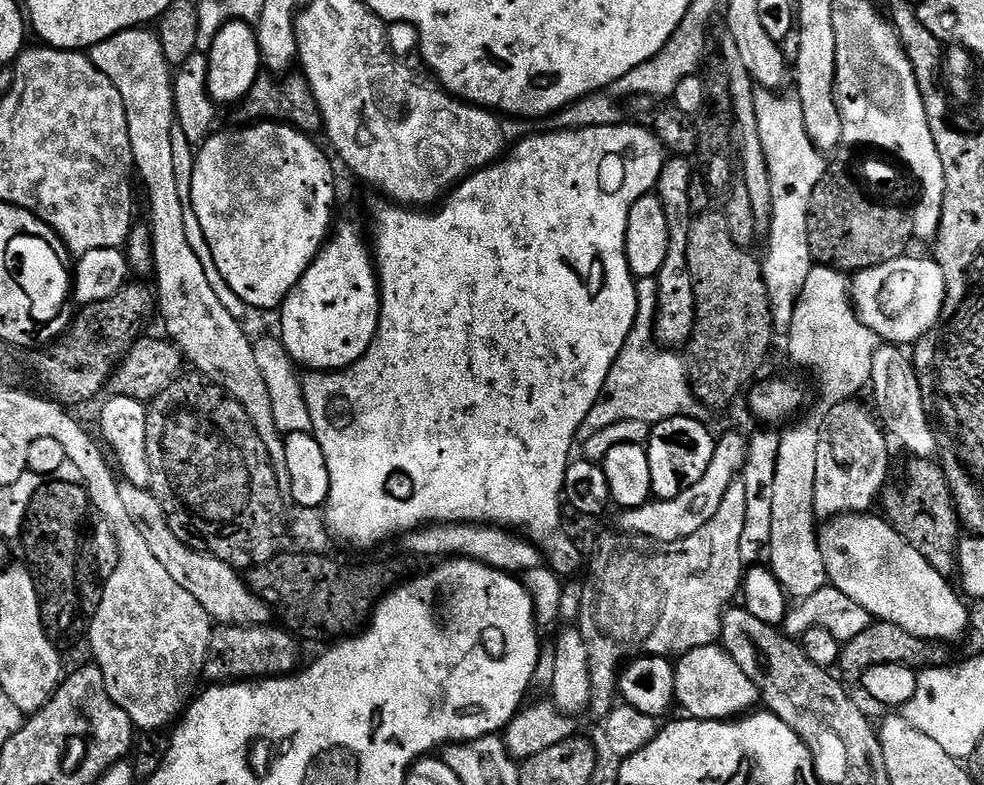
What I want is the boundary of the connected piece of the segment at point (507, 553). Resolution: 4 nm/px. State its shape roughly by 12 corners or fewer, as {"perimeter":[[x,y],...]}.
{"perimeter":[[430,524],[405,532],[412,556],[449,555],[503,572],[541,567],[530,540],[493,525]]}

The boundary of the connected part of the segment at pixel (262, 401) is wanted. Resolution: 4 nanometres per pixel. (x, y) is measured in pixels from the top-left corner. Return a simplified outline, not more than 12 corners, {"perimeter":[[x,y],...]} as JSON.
{"perimeter":[[147,27],[98,42],[148,191],[167,339],[250,414],[280,491],[284,436],[244,324],[186,238],[173,65]]}

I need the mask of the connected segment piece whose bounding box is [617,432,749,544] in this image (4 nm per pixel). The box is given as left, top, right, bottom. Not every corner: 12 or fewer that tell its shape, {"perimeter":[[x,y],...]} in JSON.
{"perimeter":[[749,439],[716,440],[710,466],[678,498],[621,511],[617,529],[664,544],[718,514]]}

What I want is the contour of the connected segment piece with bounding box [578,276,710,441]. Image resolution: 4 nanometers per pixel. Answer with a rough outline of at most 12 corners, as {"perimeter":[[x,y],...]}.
{"perimeter":[[658,282],[634,326],[578,436],[618,422],[707,421],[685,357],[656,338]]}

